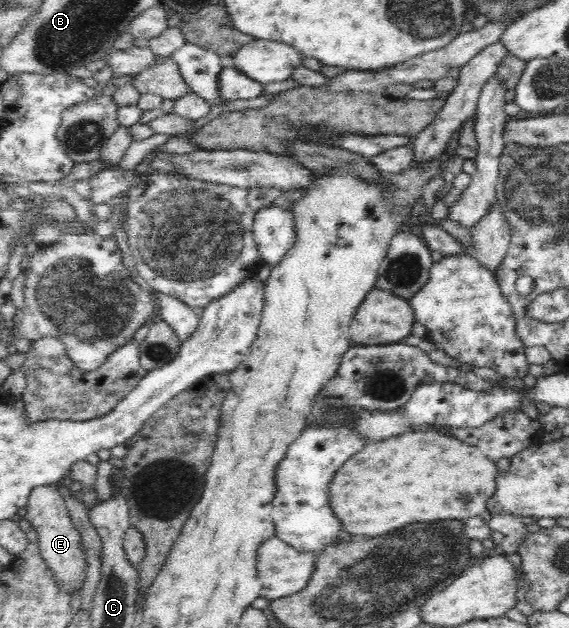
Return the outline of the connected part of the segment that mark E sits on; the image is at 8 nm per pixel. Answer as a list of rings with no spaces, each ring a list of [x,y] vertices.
[[[56,485],[35,486],[29,494],[26,508],[25,518],[30,522],[31,526],[38,532],[38,545],[40,555],[43,557],[46,566],[48,566],[54,574],[54,579],[61,586],[63,592],[77,592],[87,574],[87,561],[85,554],[81,548],[81,534],[73,525],[63,496],[59,493]]]

